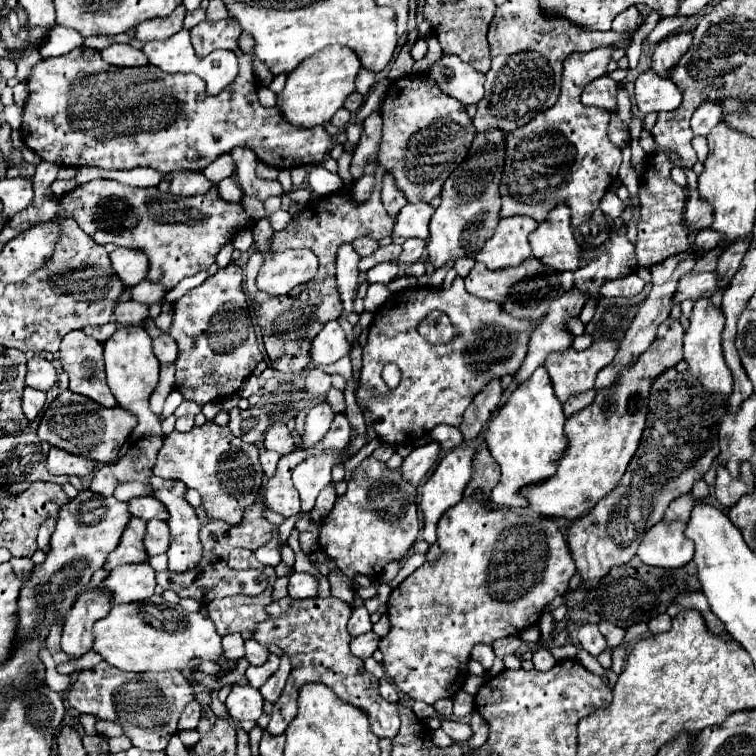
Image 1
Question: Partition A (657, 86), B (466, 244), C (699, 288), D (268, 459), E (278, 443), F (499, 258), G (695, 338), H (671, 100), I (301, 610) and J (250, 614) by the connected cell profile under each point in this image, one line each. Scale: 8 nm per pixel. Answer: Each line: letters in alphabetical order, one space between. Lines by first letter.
A H
B
C
D
E
F
G
I
J

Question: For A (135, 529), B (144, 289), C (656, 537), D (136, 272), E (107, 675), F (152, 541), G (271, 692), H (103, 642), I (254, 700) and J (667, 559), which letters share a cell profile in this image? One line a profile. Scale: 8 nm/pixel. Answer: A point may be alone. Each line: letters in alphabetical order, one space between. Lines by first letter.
A
B
C J
D
E
F
G
H
I

